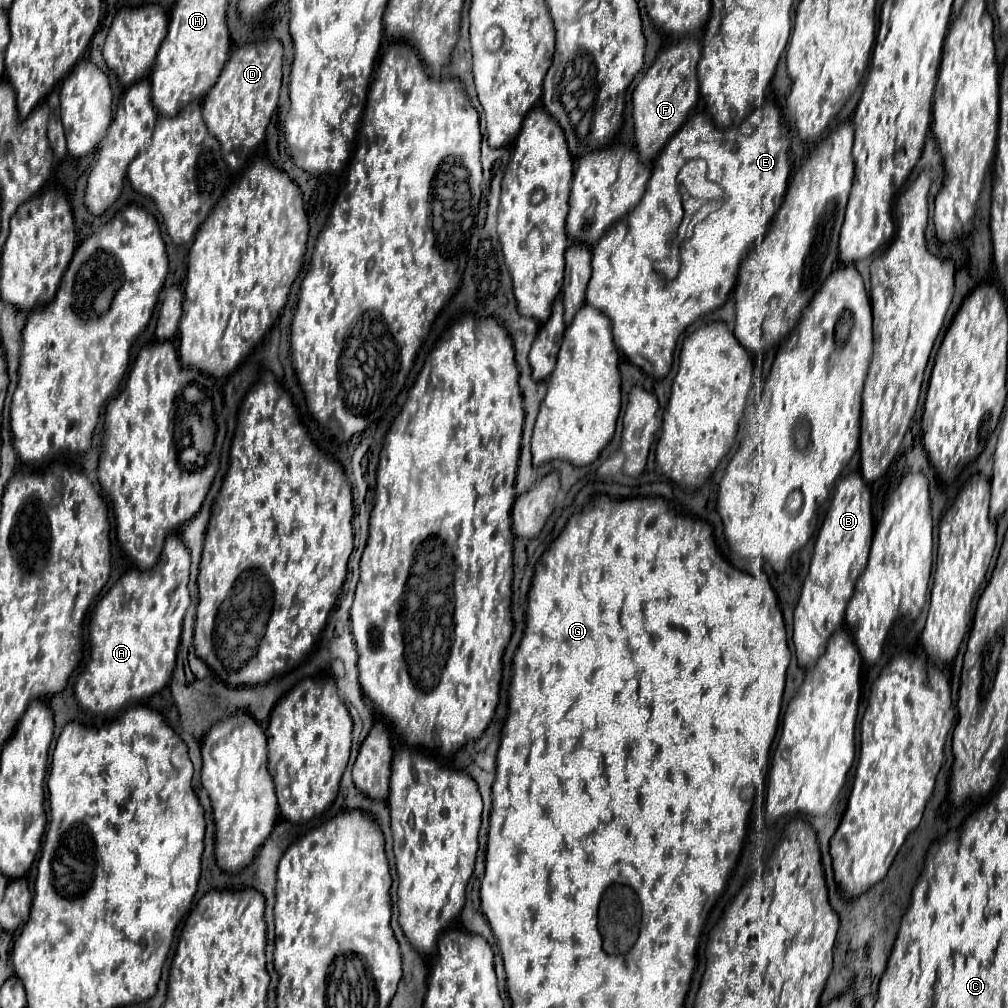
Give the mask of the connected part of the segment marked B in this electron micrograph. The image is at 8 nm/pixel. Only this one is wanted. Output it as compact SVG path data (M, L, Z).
M852 472L836 486L832 504L816 538L810 572L804 580L798 606L794 610L794 644L798 664L806 670L816 666L816 658L824 654L824 646L832 632L844 622L844 610L854 594L854 584L868 562L874 534L872 496L860 472Z

